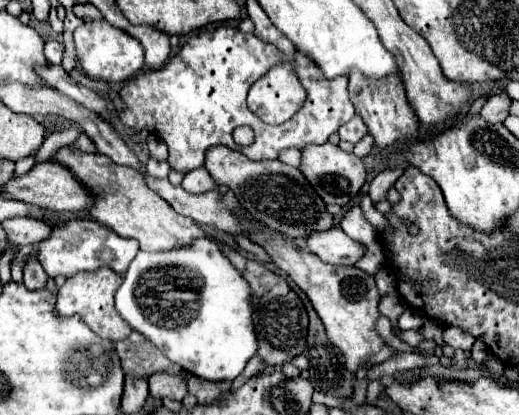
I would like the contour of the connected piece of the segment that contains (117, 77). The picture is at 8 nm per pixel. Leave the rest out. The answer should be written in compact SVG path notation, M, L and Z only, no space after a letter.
M106 20L102 22L88 22L74 30L74 44L76 44L76 62L82 72L94 80L104 82L124 82L134 78L144 68L144 50L136 38L124 34L122 30L110 26Z

